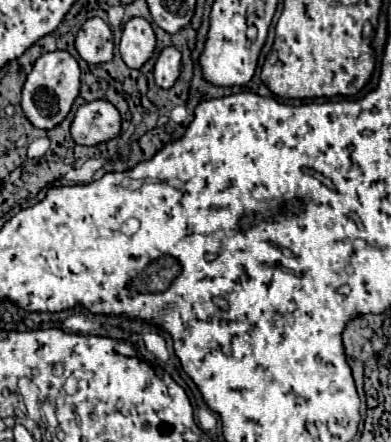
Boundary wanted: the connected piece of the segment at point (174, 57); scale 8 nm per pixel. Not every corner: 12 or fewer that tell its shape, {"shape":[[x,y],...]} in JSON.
{"shape":[[173,46],[157,54],[155,84],[171,88],[179,78],[181,52]]}

